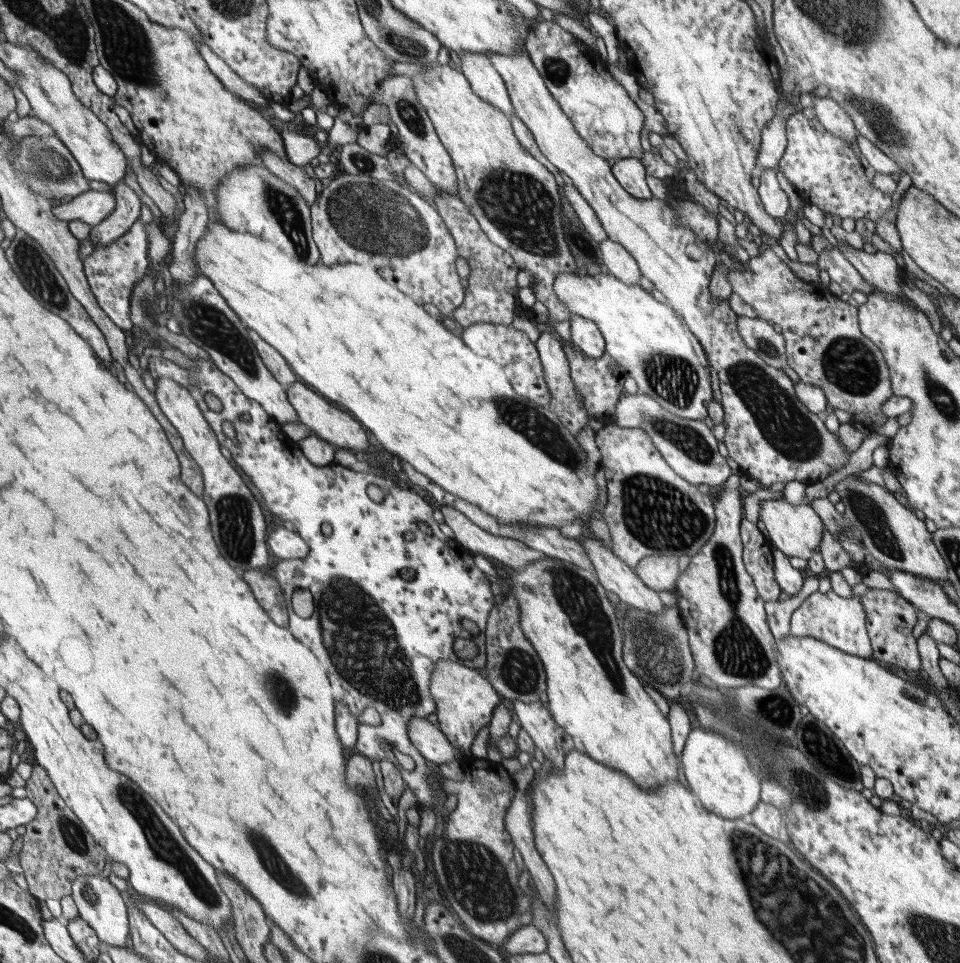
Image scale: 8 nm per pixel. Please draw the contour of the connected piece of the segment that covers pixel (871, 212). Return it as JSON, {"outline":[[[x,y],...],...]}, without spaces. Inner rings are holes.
{"outline":[[[802,111],[791,114],[786,121],[787,145],[778,169],[794,186],[802,198],[824,213],[840,218],[868,218],[877,221],[887,219],[895,207],[892,197],[878,190],[866,177],[860,159],[852,151],[851,141],[834,136],[814,117],[807,118]]]}

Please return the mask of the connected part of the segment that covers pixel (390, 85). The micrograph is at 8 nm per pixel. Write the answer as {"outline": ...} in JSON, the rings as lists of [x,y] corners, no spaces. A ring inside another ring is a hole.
{"outline":[[[396,75],[384,79],[371,99],[371,104],[382,103],[388,107],[389,123],[394,122],[398,127],[398,141],[411,163],[421,170],[436,188],[459,197],[459,182],[450,153],[442,144],[426,109],[420,104],[412,78],[408,75]]]}

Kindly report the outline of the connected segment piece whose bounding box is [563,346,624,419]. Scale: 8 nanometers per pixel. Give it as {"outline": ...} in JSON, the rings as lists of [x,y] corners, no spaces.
{"outline":[[[565,346],[564,354],[567,354],[571,365],[571,377],[575,383],[575,388],[584,397],[583,406],[589,416],[605,419],[614,417],[615,407],[619,404],[619,398],[622,397],[624,390],[624,378],[620,380],[620,368],[614,364],[614,359],[607,353],[600,358],[582,356],[570,346]]]}

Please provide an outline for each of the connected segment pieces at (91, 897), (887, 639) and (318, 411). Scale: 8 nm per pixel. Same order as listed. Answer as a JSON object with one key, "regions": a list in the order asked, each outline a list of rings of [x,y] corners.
{"regions":[[[[100,874],[79,876],[72,884],[70,896],[77,904],[79,916],[90,925],[92,930],[96,931],[97,937],[101,940],[102,944],[126,946],[128,936],[132,935],[128,906],[121,892],[108,879],[100,877]]],[[[869,589],[861,596],[861,603],[866,613],[866,628],[873,648],[872,658],[881,664],[894,664],[905,670],[918,671],[921,668],[921,658],[912,630],[922,614],[899,593],[886,589]]],[[[300,380],[285,388],[300,422],[310,428],[314,435],[335,445],[336,448],[349,449],[355,453],[368,451],[370,444],[368,444],[368,436],[366,436],[366,430],[362,428],[362,423],[358,424],[358,420],[354,420],[354,417],[350,418],[346,412],[332,408],[324,397],[318,396],[317,392],[312,392],[310,387],[306,388],[306,384],[301,383]]]]}

